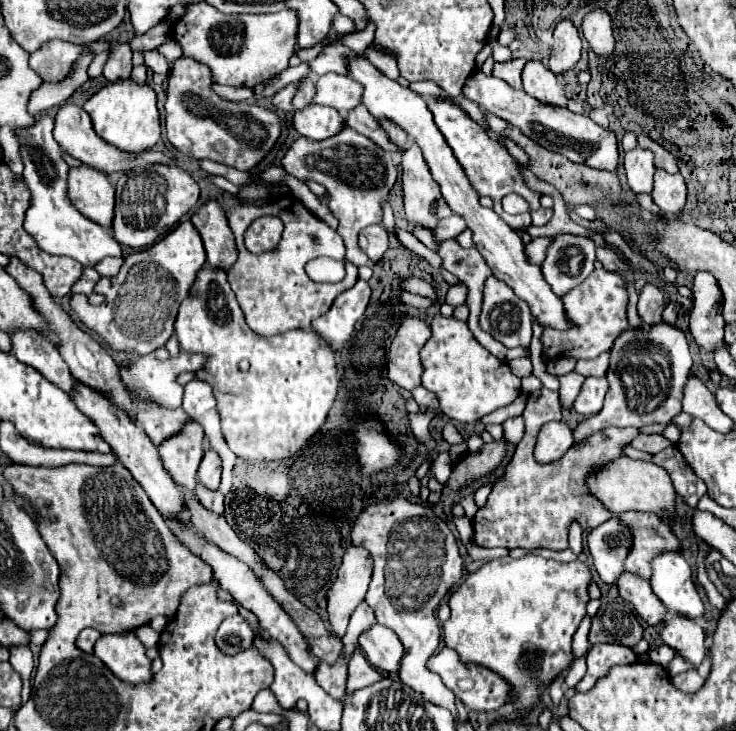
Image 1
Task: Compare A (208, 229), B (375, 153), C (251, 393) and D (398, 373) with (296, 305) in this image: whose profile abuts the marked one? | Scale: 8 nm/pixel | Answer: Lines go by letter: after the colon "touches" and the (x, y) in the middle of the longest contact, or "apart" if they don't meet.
A: touches (234, 241)
B: touches (343, 243)
C: touches (245, 317)
D: apart

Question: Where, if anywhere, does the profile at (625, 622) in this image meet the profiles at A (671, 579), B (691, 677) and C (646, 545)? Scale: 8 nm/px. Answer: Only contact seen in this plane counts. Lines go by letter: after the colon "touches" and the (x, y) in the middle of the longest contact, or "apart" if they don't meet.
A: apart
B: apart
C: apart

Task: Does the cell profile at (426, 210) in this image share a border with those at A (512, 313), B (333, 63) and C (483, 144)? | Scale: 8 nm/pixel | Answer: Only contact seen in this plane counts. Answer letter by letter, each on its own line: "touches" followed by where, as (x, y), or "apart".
A: apart
B: apart
C: apart

